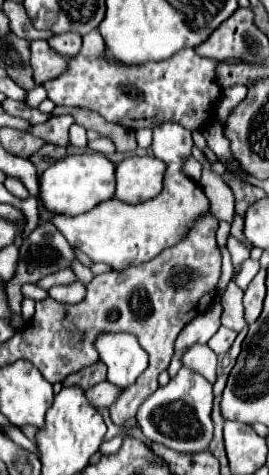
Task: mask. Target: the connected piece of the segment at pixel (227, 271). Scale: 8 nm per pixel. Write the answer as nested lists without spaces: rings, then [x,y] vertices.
[[[226,247],[219,248],[222,255],[222,274],[218,283],[218,291],[219,295],[222,295],[233,276],[233,265],[230,253]]]

